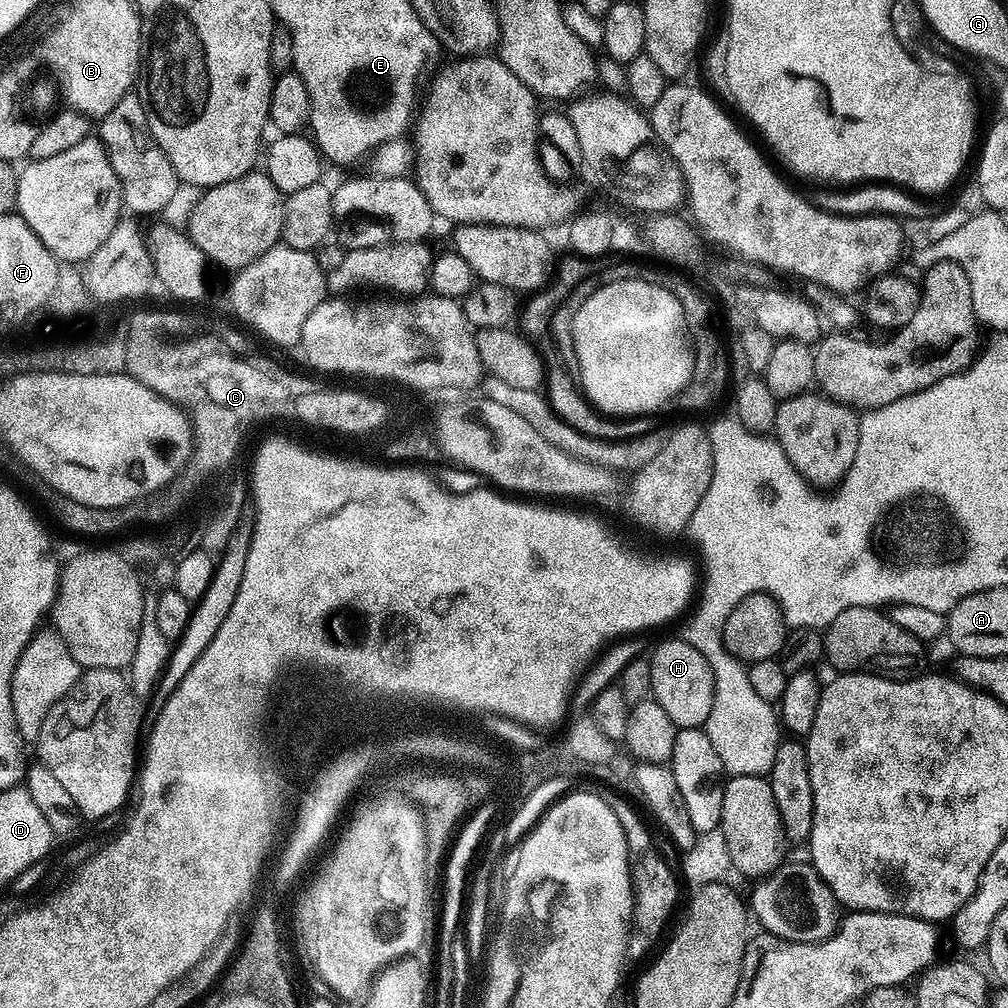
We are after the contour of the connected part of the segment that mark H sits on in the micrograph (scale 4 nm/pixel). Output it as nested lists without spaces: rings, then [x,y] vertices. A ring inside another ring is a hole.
[[[683,638],[677,640],[664,640],[656,649],[653,650],[652,656],[648,660],[650,666],[650,678],[652,679],[652,695],[651,699],[658,702],[658,706],[662,706],[662,710],[666,710],[666,714],[670,714],[670,718],[676,723],[677,729],[682,728],[703,728],[704,724],[710,718],[710,710],[714,706],[714,694],[716,687],[714,686],[714,670],[710,670],[710,662],[706,662],[706,658],[694,646],[690,646],[688,641]]]

